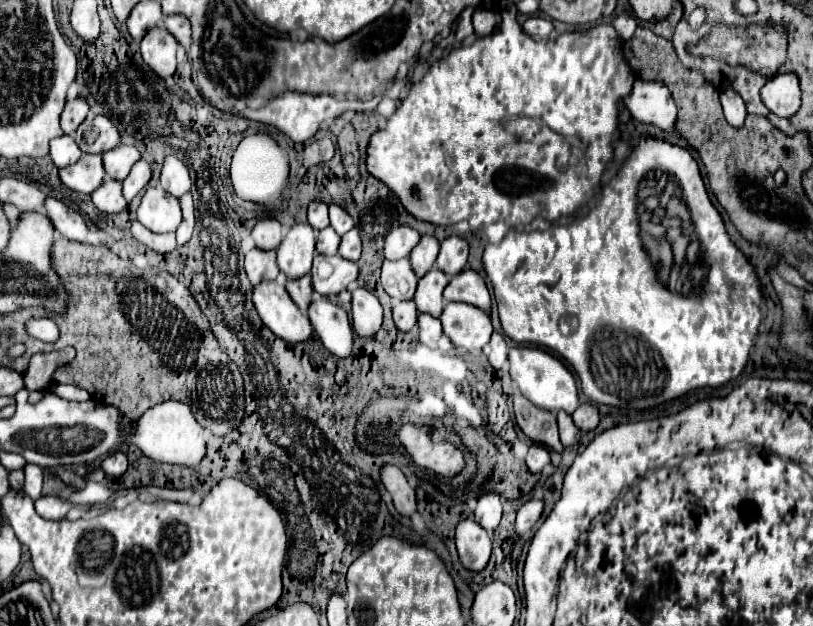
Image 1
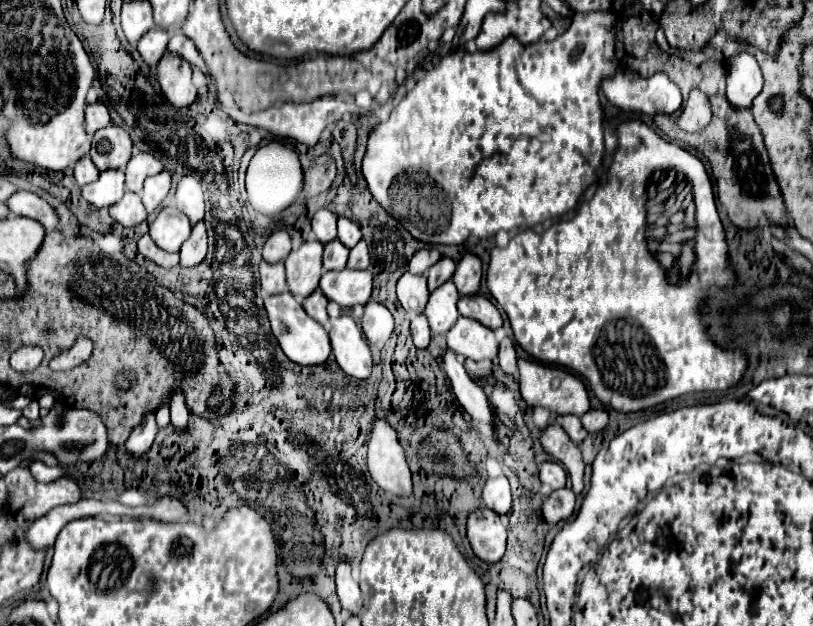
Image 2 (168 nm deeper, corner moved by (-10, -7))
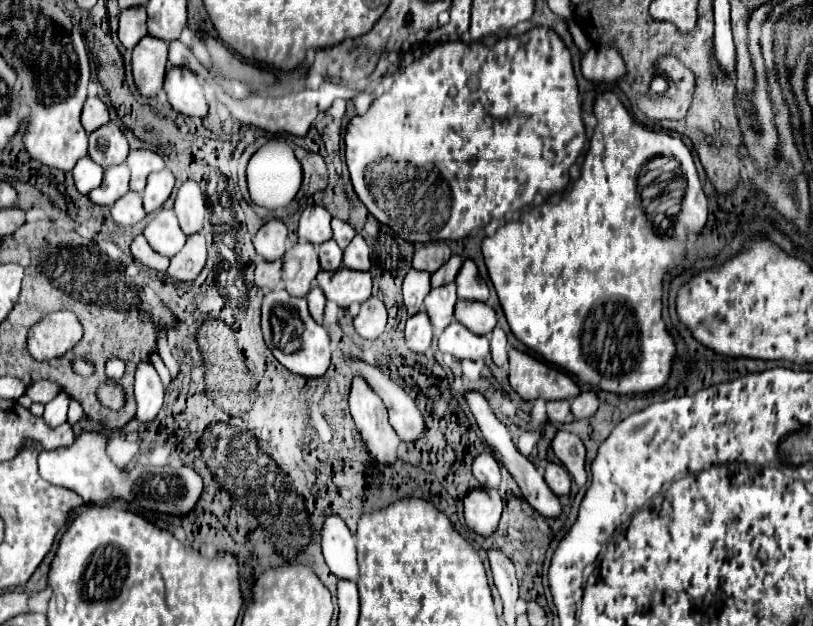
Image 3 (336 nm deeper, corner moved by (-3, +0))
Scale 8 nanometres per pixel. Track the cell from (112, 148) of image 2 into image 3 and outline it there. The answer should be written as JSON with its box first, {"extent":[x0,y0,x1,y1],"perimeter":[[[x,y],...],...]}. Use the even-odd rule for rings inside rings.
{"extent":[89,124,129,168],"perimeter":[[[105,124],[89,134],[89,156],[103,168],[121,164],[129,154],[125,134],[115,124]]]}

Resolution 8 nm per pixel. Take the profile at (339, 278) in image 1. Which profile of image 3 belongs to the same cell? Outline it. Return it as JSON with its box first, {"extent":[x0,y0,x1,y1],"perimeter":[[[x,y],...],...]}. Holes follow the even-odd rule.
{"extent":[317,268,371,308],"perimeter":[[[349,268],[319,272],[317,284],[325,292],[325,298],[337,302],[341,308],[349,308],[353,302],[361,304],[371,296],[369,272],[351,272]]]}

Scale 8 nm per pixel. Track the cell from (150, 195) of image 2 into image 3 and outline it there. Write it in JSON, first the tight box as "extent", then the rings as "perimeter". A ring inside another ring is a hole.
{"extent":[143,168,175,214],"perimeter":[[[167,168],[149,176],[147,188],[143,192],[143,206],[147,214],[159,210],[167,202],[167,198],[173,192],[173,186],[175,186],[175,176]]]}

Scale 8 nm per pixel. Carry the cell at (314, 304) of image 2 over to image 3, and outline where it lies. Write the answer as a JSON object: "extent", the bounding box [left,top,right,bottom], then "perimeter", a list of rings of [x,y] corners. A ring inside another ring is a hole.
{"extent":[307,286,325,324],"perimeter":[[[313,286],[311,292],[307,294],[307,302],[309,302],[309,312],[313,316],[313,320],[317,324],[323,324],[323,308],[325,308],[325,296],[321,292],[319,286]]]}

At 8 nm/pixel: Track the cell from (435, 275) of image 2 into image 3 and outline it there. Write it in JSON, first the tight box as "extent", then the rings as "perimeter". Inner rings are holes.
{"extent":[431,256,463,286],"perimeter":[[[451,256],[447,264],[443,264],[437,272],[431,274],[431,286],[443,286],[443,284],[449,284],[455,280],[459,268],[463,264],[463,258],[461,256]]]}

